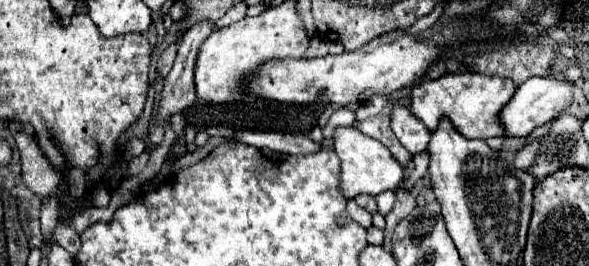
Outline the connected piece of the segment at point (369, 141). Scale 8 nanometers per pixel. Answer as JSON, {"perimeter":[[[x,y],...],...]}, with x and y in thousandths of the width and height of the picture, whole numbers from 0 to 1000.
{"perimeter":[[[603,474],[572,481],[569,489],[569,571],[579,594],[579,714],[589,744],[603,744],[606,729],[640,737],[654,714],[674,714],[684,677],[684,624],[674,594],[637,519],[620,511]]]}

